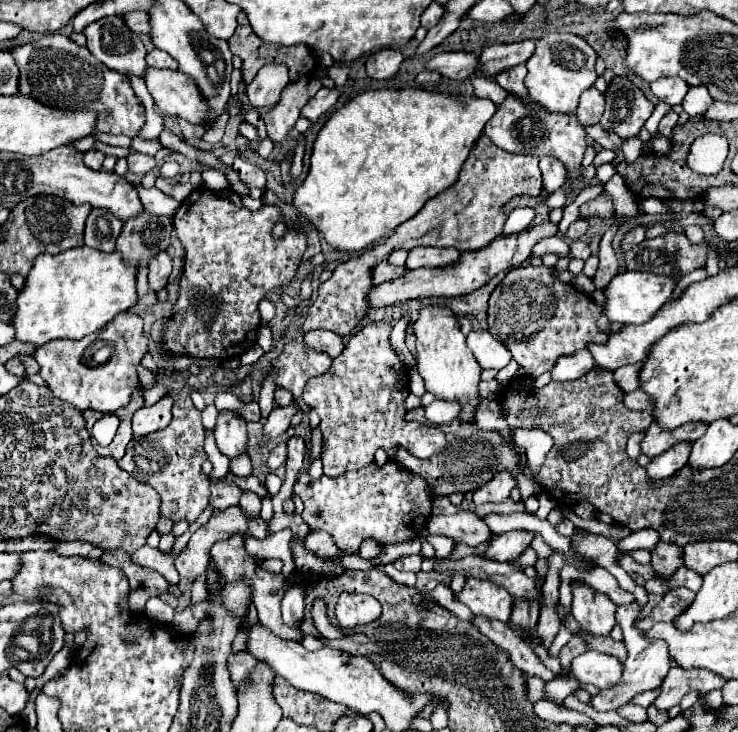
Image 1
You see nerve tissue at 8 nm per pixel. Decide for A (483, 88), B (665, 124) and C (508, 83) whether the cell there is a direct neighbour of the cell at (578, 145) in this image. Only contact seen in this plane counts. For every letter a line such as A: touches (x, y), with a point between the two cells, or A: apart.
A: touches (503, 100)
B: apart
C: touches (517, 95)

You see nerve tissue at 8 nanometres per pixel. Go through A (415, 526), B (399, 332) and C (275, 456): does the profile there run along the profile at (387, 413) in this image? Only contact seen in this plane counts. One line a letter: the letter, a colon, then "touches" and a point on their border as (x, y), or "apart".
A: touches (348, 471)
B: touches (395, 349)
C: apart

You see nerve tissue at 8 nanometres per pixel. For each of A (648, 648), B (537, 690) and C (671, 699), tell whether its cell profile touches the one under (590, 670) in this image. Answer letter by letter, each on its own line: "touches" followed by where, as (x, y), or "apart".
A: touches (616, 681)
B: apart
C: apart

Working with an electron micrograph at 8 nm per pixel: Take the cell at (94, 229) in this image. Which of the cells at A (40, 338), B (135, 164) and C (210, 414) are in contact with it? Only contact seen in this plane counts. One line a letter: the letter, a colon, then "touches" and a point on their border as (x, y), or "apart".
A: touches (99, 249)
B: apart
C: apart

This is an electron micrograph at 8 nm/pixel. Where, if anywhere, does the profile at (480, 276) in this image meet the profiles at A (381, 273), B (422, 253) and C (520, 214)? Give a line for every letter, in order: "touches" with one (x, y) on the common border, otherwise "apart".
A: touches (393, 279)
B: touches (436, 266)
C: touches (519, 231)

